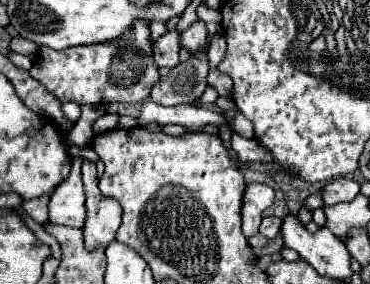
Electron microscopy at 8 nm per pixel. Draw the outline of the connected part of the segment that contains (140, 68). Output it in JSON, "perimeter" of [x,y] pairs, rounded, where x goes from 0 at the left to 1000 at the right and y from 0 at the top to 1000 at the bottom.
{"perimeter":[[[373,74],[324,137],[270,158],[222,158],[146,180],[108,165],[103,215],[92,215],[81,264],[108,285],[168,363],[200,356],[211,370],[297,370],[297,363],[384,363],[405,342],[405,313],[432,278],[411,201],[411,144],[395,74]]]}

